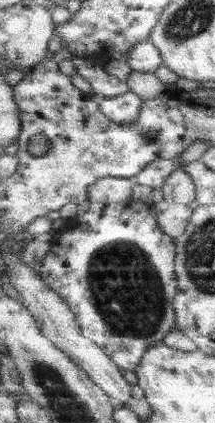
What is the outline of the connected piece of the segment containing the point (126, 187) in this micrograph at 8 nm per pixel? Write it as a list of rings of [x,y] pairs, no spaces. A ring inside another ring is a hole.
[[[105,177],[95,181],[88,189],[87,199],[91,202],[122,203],[132,200],[134,181],[127,177]]]

